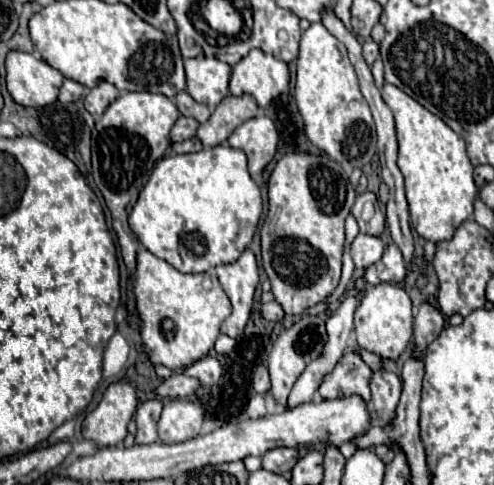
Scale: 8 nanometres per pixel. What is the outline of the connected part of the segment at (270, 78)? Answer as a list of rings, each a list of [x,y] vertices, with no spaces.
[[[253,49],[243,57],[231,73],[229,91],[233,95],[249,93],[261,109],[267,109],[273,99],[289,91],[289,67],[261,49]]]

